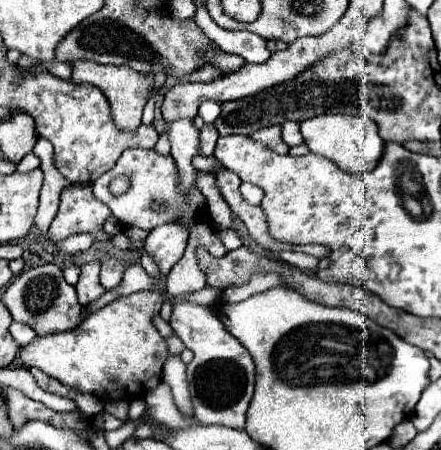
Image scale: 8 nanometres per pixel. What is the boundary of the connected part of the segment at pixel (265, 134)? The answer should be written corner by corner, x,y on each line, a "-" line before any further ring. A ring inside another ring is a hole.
270,125
266,129
258,129
254,135
250,135
250,139
266,145
270,151
276,151
280,155
288,153
288,145
282,141
282,133
280,133
280,125

